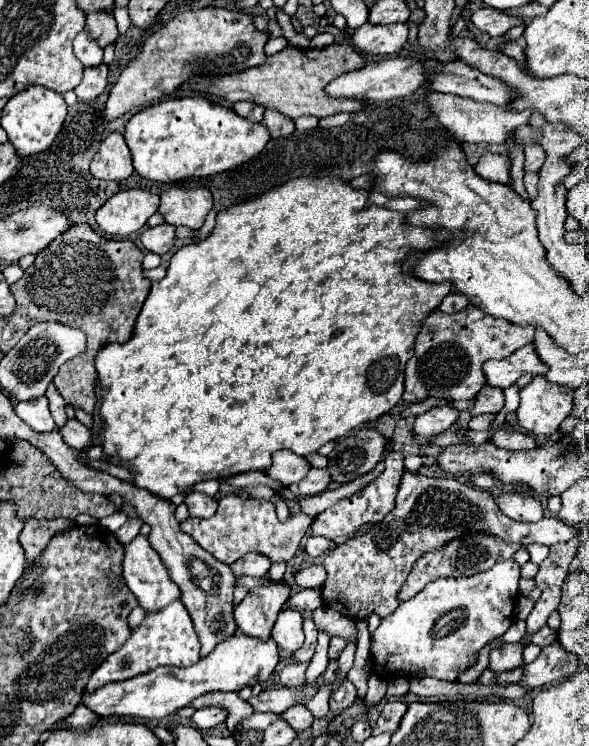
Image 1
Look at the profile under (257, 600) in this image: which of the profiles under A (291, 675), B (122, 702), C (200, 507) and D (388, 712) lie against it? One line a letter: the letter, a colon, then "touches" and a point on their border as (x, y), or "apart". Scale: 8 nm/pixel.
A: apart
B: touches (254, 636)
C: apart
D: apart

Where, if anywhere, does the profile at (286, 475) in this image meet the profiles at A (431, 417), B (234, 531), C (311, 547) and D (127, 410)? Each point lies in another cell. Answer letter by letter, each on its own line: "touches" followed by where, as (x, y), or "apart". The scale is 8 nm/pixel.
A: apart
B: apart
C: apart
D: touches (283, 449)

